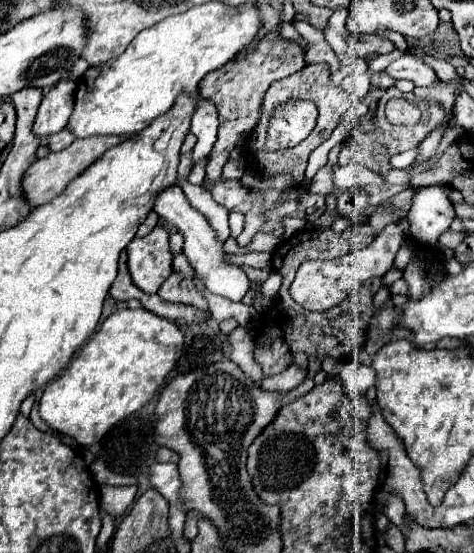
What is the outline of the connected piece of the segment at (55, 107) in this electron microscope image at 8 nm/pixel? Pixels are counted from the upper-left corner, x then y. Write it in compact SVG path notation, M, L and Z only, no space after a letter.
M72 79L58 81L44 93L42 105L34 121L34 133L38 137L44 139L66 127L66 121L74 109L74 93L76 93L76 81Z

